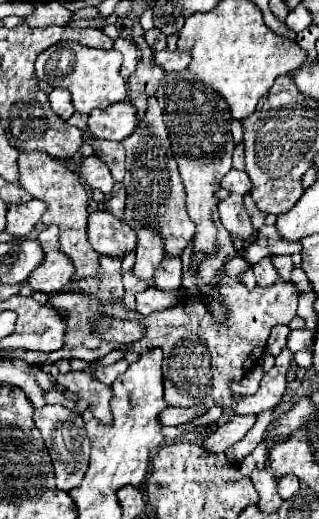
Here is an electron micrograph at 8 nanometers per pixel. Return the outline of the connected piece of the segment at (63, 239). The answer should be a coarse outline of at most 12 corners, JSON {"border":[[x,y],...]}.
{"border":[[19,153],[19,183],[47,203],[41,221],[61,231],[73,279],[93,277],[87,191],[47,153]]}

